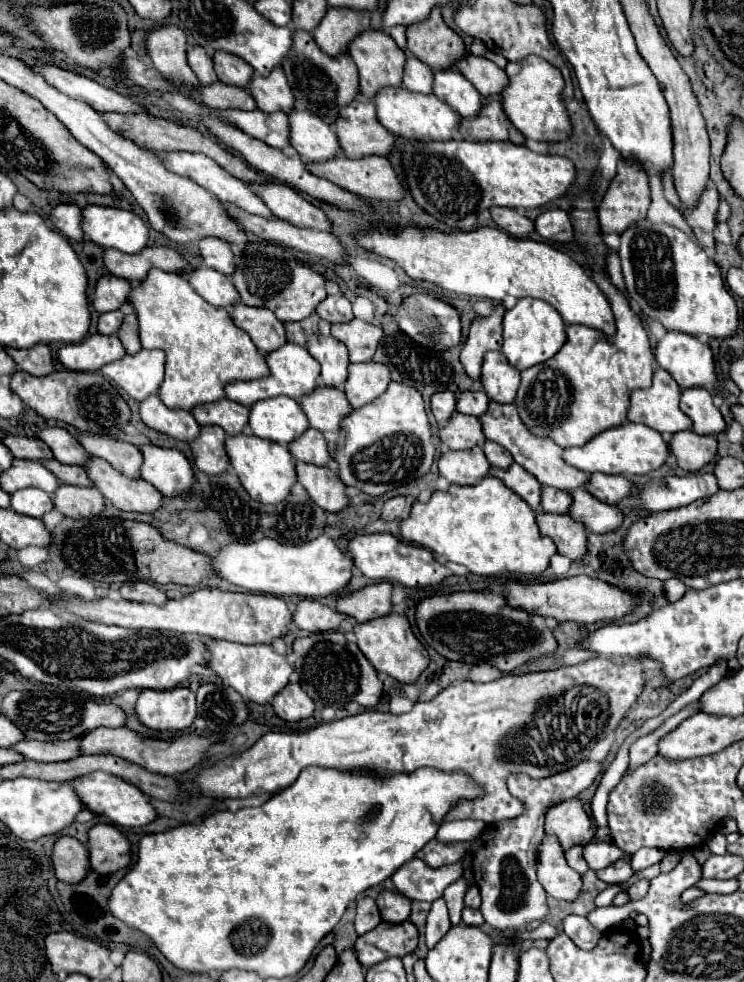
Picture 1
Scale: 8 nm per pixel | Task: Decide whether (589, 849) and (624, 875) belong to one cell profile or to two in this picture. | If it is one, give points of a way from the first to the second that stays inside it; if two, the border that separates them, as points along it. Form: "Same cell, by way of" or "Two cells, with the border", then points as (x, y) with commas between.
Two cells, with the border (596, 871), (601, 870), (602, 868), (607, 868), (608, 866), (611, 866), (614, 862), (617, 862), (618, 860), (627, 859)

